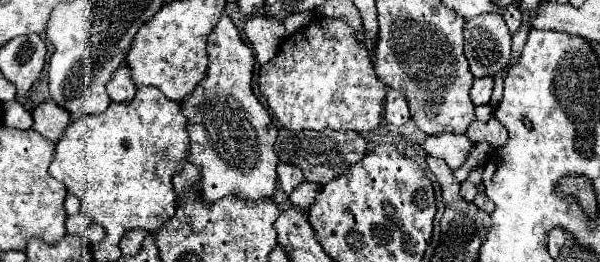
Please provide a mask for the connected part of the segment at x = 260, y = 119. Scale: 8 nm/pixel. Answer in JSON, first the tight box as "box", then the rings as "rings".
{"box":[181,16,279,204],"rings":[[[221,16],[207,36],[207,54],[209,66],[203,80],[181,102],[191,138],[187,162],[199,166],[199,180],[193,188],[205,204],[213,204],[227,194],[251,202],[273,198],[277,184],[275,168],[279,162],[273,150],[277,126],[253,94],[251,78],[255,56],[251,48],[241,42],[231,18]]]}

